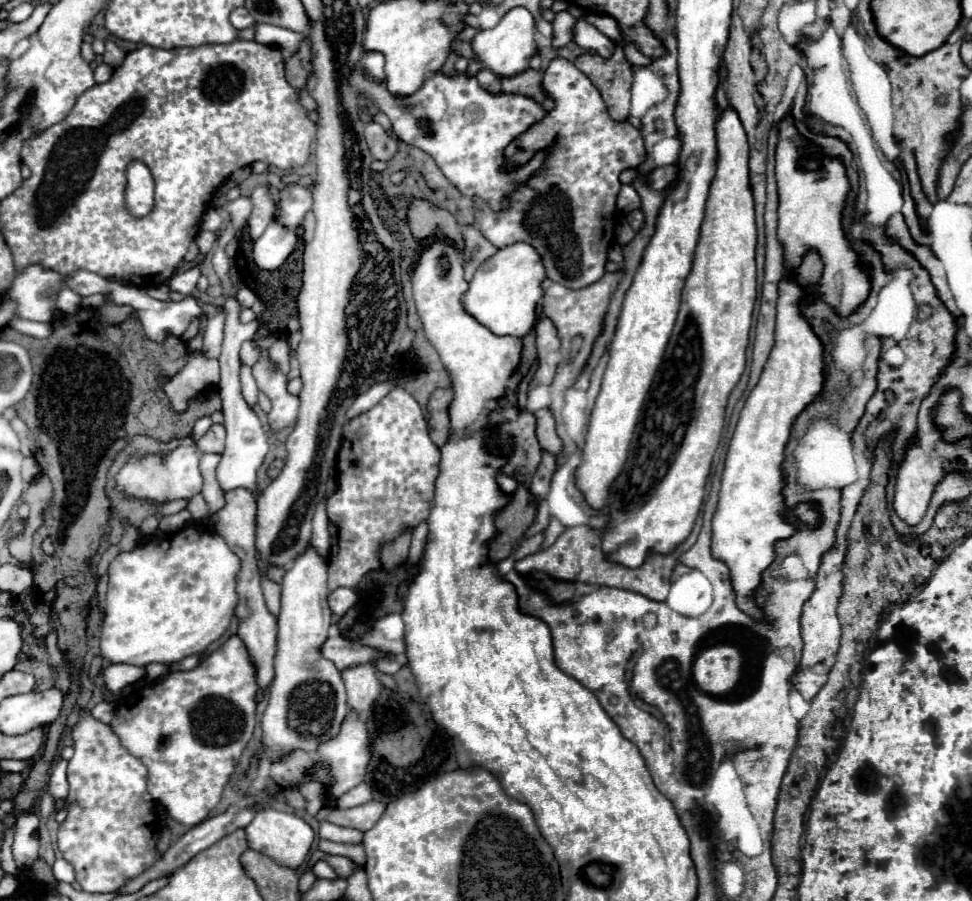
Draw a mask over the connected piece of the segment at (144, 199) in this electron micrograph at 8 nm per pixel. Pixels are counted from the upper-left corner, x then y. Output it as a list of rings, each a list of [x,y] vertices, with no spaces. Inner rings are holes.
[[[130,161],[126,167],[124,201],[132,217],[146,217],[154,209],[154,179],[142,161]]]

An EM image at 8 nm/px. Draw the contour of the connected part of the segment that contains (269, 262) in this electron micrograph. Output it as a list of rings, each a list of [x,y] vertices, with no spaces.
[[[274,217],[268,229],[262,233],[262,237],[254,241],[254,263],[266,271],[278,269],[294,251],[298,239],[300,239],[298,229],[296,233],[288,233],[284,225],[276,225],[276,217]]]

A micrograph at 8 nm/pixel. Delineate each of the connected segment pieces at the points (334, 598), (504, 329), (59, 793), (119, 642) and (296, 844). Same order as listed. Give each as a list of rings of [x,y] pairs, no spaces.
[[[348,587],[334,589],[330,593],[330,597],[328,597],[328,605],[330,605],[332,613],[342,617],[348,609],[352,609],[352,605],[356,605],[356,591],[348,589]]]
[[[520,241],[502,247],[474,273],[470,289],[464,295],[464,309],[474,315],[478,323],[488,327],[494,335],[524,337],[534,329],[536,305],[544,295],[544,279],[544,265],[532,245],[524,245],[524,241]]]
[[[60,761],[54,771],[50,773],[50,781],[48,781],[48,791],[56,797],[56,799],[66,799],[68,797],[68,779],[66,779],[66,769],[68,769],[68,761]]]
[[[190,523],[178,533],[162,537],[160,545],[142,545],[130,553],[118,555],[110,567],[110,583],[106,593],[106,617],[100,637],[100,649],[112,663],[132,663],[146,667],[148,663],[176,663],[188,655],[204,651],[228,627],[236,597],[236,573],[240,559],[228,549],[224,539],[210,527]]]
[[[276,809],[258,811],[254,821],[244,831],[248,837],[250,849],[256,849],[258,853],[272,857],[274,861],[280,861],[280,865],[288,865],[288,869],[300,869],[306,863],[312,843],[316,839],[316,831],[302,817],[294,813],[282,813]]]

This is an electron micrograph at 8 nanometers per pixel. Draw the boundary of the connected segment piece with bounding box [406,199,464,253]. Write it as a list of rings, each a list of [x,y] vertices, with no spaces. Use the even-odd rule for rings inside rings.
[[[410,199],[406,203],[406,213],[408,213],[408,221],[410,221],[412,235],[416,237],[416,241],[422,241],[424,237],[440,229],[456,245],[456,249],[464,253],[462,225],[456,221],[452,213],[448,213],[446,209],[434,207],[432,203],[424,199]]]

